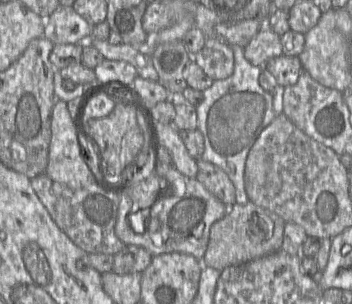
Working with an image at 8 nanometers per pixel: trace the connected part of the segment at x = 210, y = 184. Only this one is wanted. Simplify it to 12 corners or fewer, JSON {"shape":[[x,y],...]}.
{"shape":[[197,159],[196,179],[227,208],[234,185],[218,166]]}

